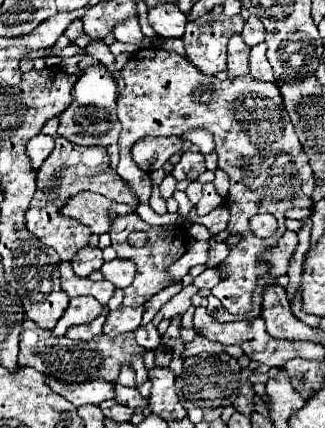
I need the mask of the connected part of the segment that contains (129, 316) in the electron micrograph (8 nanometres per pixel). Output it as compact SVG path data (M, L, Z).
M122 307L116 311L110 311L106 315L106 323L104 323L104 333L110 337L116 337L118 331L120 333L128 333L140 327L142 321L142 307Z

